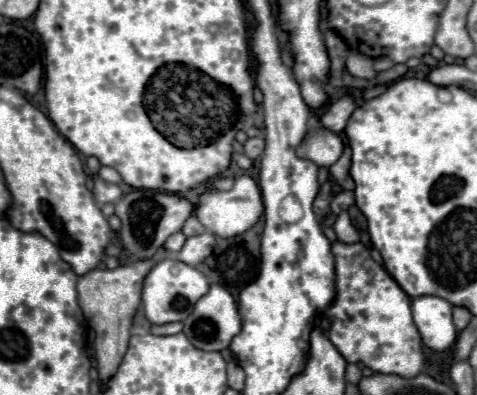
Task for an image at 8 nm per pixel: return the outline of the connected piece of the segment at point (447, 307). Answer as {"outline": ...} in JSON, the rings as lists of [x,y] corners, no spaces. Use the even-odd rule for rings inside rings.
{"outline":[[[418,296],[412,300],[412,316],[422,342],[442,352],[450,348],[458,336],[452,324],[452,304],[438,296]]]}

